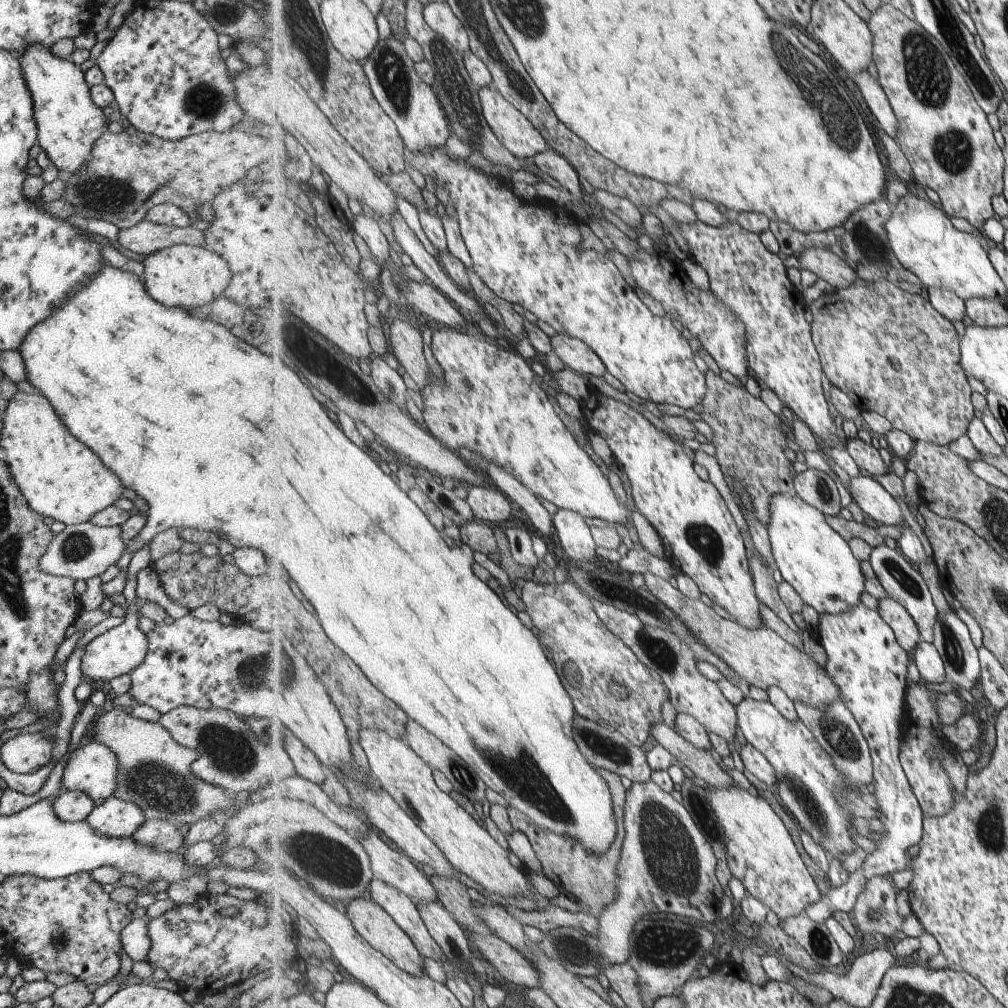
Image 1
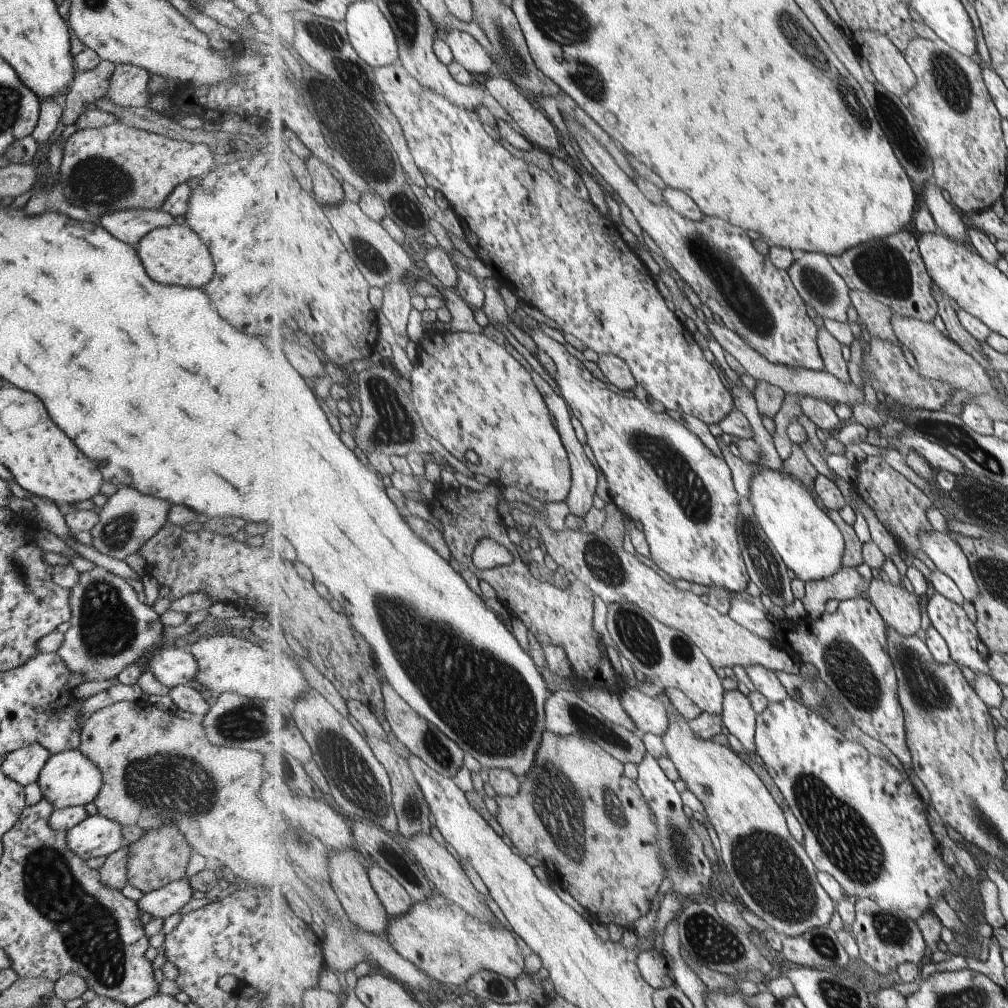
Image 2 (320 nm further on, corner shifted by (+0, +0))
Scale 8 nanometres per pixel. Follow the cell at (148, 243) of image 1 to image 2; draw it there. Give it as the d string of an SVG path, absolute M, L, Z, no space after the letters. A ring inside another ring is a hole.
M119 209L111 211L110 213L100 214L97 218L97 222L100 223L102 228L105 228L111 236L115 236L117 240L130 244L134 249L137 246L137 242L142 236L145 236L150 230L167 226L173 223L174 217L168 212L163 212L159 209Z

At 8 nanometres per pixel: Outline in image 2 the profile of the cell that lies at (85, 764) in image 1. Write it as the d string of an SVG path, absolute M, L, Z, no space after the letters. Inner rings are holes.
M71 749L49 755L41 767L35 783L44 799L52 806L53 810L57 810L65 807L83 807L87 802L91 802L99 792L101 779L98 768L91 764L91 761L87 760L87 757L83 756L78 749Z

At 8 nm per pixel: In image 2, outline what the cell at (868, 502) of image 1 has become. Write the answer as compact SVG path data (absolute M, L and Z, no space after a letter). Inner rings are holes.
M924 531L920 539L928 558L957 583L966 600L973 604L982 592L964 548L949 533Z

